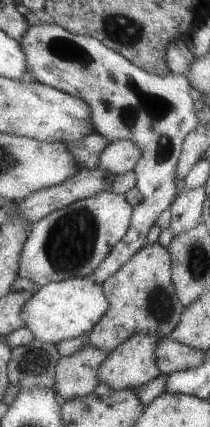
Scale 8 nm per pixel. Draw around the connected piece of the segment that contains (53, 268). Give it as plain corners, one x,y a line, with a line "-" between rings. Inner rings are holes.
101,192
88,198
77,200
38,219
31,225
28,238
25,240
18,275
23,279
27,279
27,281
33,281
40,287
51,282
66,280
67,278
91,275
129,229
133,208
125,200
123,194

